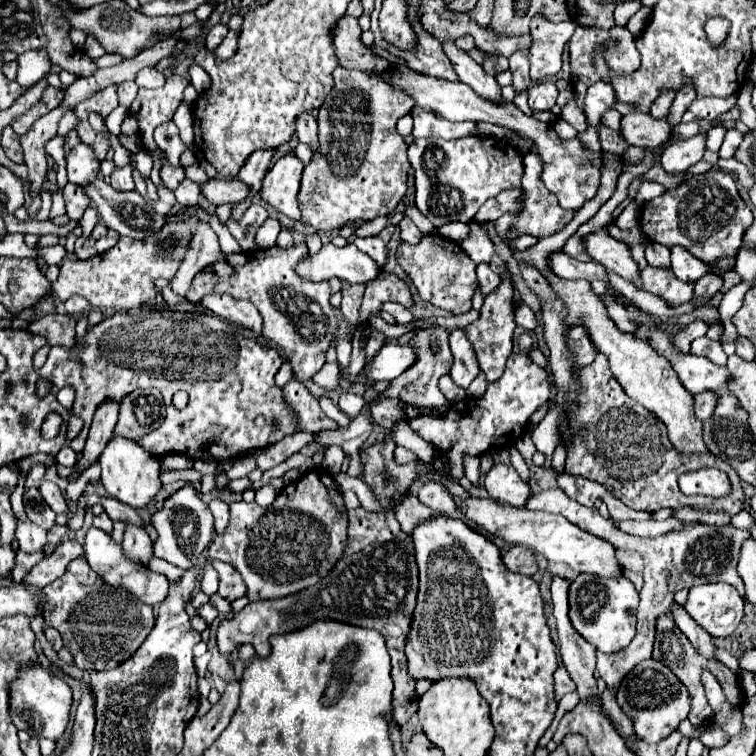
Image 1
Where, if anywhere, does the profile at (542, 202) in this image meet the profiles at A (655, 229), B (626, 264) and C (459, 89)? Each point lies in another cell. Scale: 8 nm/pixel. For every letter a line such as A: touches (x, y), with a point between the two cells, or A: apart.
A: apart
B: apart
C: touches (545, 185)

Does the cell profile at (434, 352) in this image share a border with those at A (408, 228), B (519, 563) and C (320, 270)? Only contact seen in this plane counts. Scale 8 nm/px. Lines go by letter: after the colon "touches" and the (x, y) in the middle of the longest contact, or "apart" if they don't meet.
A: apart
B: apart
C: apart

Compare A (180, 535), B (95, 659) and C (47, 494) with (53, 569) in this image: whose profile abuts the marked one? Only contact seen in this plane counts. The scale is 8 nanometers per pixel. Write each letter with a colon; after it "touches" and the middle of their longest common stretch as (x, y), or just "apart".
A: apart
B: touches (64, 572)
C: apart

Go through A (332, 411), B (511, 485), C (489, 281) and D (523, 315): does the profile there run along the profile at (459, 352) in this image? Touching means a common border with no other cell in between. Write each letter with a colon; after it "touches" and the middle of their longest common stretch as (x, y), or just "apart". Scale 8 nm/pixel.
A: apart
B: apart
C: apart
D: apart

